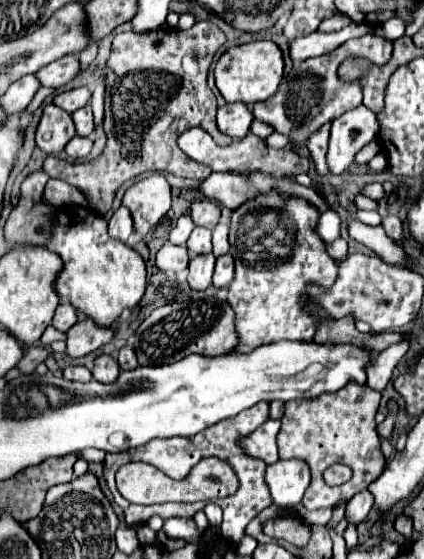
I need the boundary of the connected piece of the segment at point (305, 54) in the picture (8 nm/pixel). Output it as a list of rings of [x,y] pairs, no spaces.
[[[349,24],[347,28],[339,30],[339,32],[311,32],[307,36],[299,36],[295,40],[289,42],[289,56],[293,62],[303,62],[307,58],[315,58],[327,52],[333,52],[335,48],[339,48],[339,44],[351,40],[351,38],[359,38],[365,36],[367,32],[371,32],[371,28],[367,28],[367,24]]]

